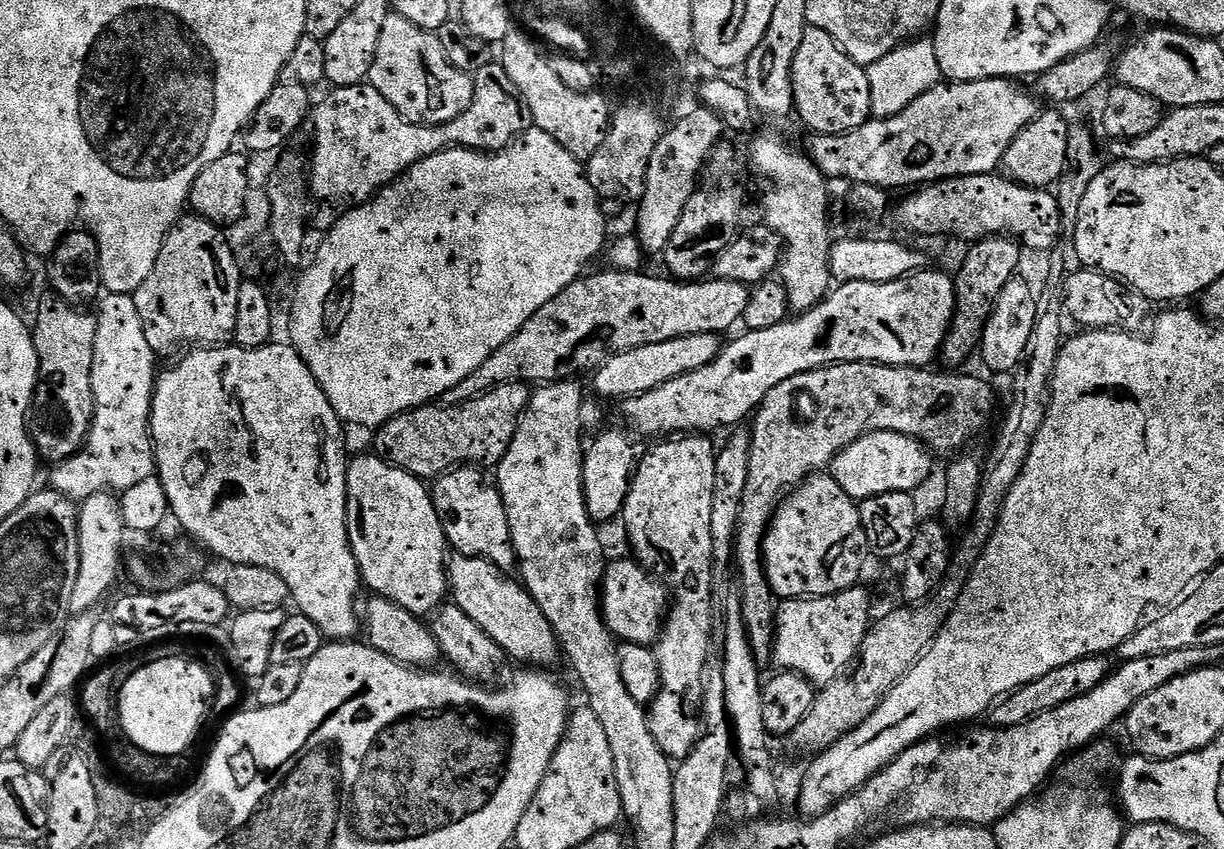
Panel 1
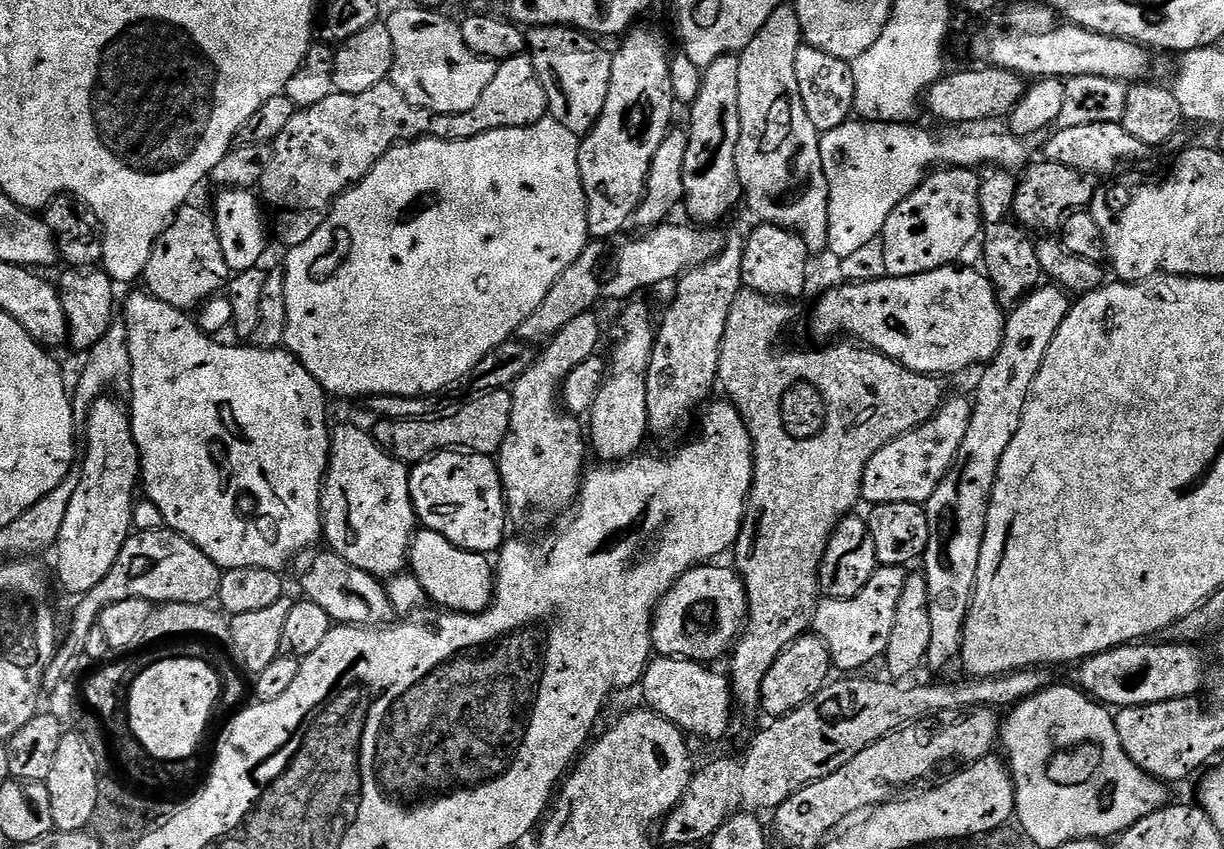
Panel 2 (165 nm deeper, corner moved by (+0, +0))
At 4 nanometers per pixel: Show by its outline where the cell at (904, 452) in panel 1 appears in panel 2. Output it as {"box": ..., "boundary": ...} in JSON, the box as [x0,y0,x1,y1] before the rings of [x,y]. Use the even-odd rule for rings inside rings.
{"box":[860,395,971,506],"boundary":[[[949,395],[925,424],[882,446],[882,450],[870,458],[862,474],[860,494],[863,503],[868,503],[868,506],[890,502],[927,505],[942,478],[952,469],[958,446],[962,446],[962,438],[966,438],[966,426],[970,426],[971,417],[971,399],[967,395]]]}

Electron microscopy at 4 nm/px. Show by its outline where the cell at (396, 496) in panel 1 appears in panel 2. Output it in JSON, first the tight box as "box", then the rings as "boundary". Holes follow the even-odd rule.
{"box":[320,424,418,578],"boundary":[[[352,424],[331,429],[332,449],[320,499],[327,547],[346,562],[377,578],[399,576],[408,563],[408,548],[418,528],[410,498],[409,465],[384,451],[371,434]]]}

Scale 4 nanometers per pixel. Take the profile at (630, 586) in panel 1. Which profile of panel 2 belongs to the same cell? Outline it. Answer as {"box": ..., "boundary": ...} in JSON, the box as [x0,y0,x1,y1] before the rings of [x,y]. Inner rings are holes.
{"box":[652,562,748,662],"boundary":[[[709,562],[692,568],[667,594],[660,599],[656,607],[656,615],[652,618],[652,651],[656,656],[669,656],[675,660],[694,660],[697,662],[712,662],[719,656],[727,657],[735,643],[740,639],[744,623],[748,621],[748,595],[740,573],[735,567],[715,568],[715,563]]]}

